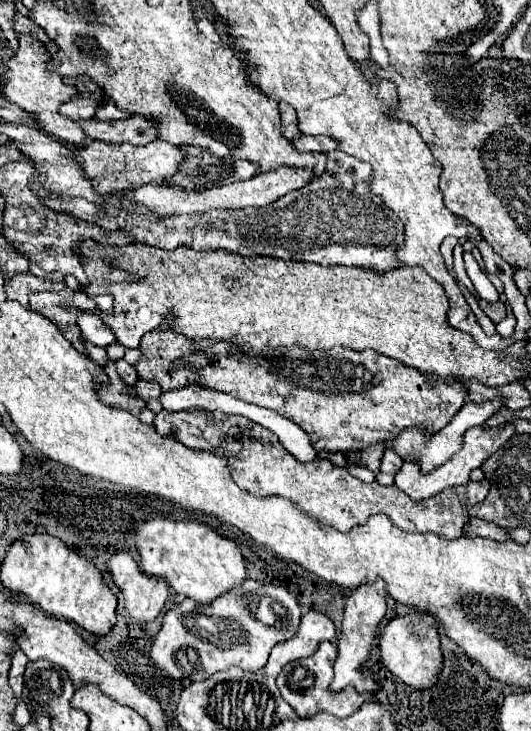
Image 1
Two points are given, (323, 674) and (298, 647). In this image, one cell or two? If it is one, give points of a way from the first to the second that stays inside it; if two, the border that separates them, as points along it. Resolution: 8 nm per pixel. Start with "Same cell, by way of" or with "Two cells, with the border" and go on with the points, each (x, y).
Two cells, with the border (276, 678), (279, 676), (279, 673), (281, 673), (283, 667), (287, 663), (314, 655), (317, 652), (318, 646), (323, 641), (333, 642)

